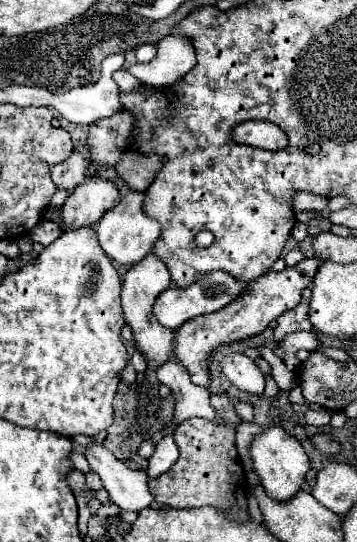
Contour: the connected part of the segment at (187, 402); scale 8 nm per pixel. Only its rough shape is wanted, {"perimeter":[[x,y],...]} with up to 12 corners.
{"perimeter":[[172,360],[156,376],[174,394],[170,428],[194,416],[214,418],[210,392]]}

